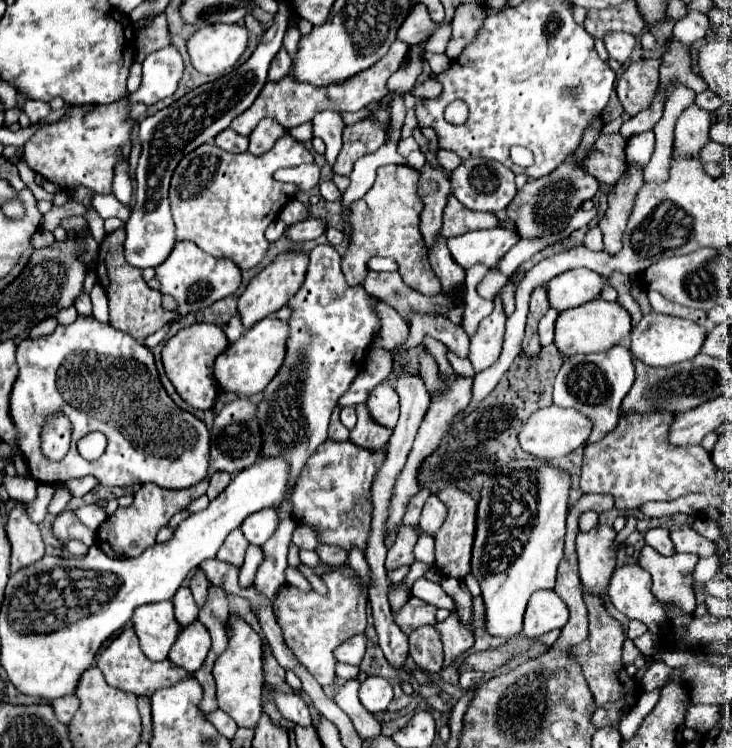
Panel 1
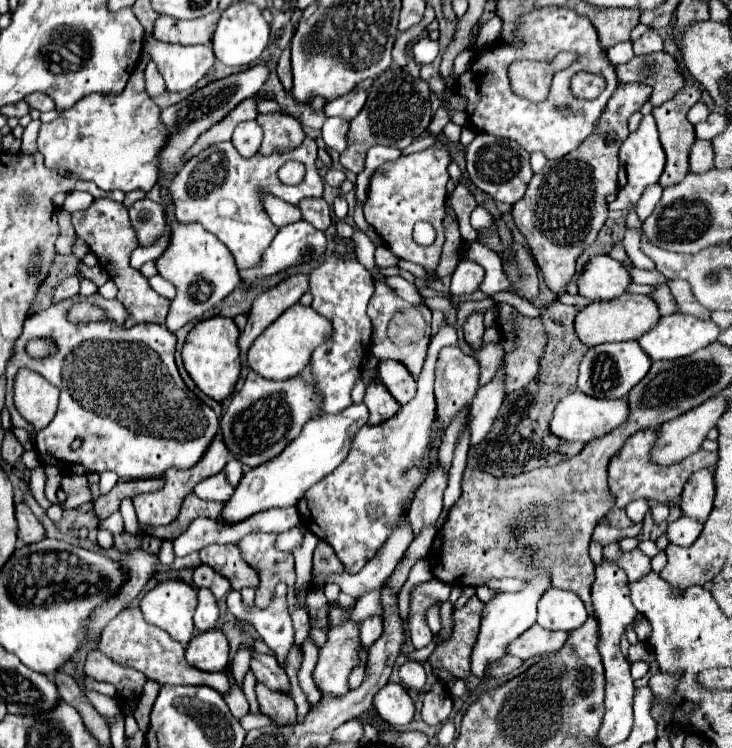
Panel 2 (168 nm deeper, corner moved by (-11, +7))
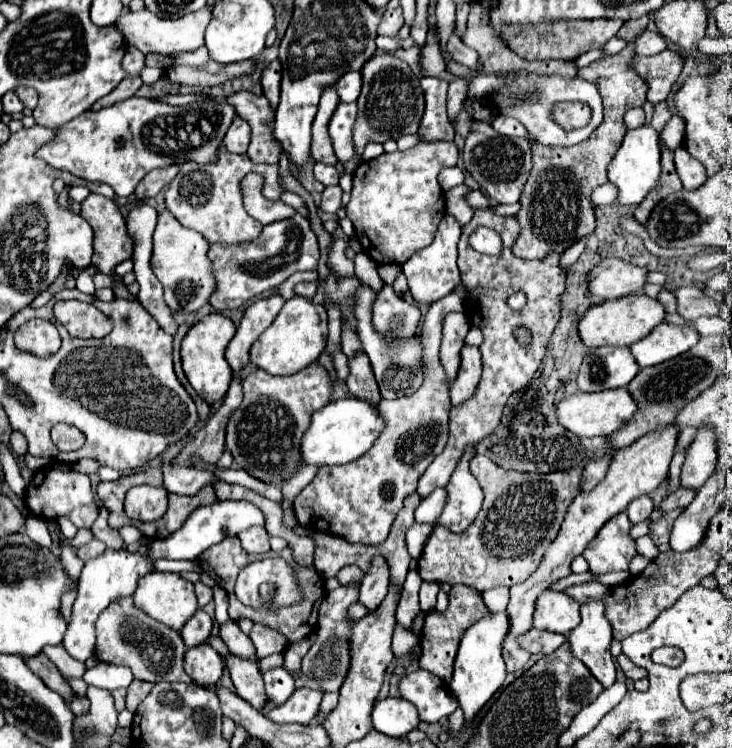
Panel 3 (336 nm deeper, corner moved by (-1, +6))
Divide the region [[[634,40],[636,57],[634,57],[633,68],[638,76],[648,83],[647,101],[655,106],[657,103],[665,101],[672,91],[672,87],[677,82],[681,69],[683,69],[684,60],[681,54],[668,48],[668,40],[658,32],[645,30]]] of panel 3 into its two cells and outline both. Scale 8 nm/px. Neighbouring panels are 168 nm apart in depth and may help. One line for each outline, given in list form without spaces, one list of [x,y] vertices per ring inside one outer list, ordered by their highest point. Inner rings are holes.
[[[650,30],[639,34],[635,40],[635,54],[639,56],[657,55],[668,48],[668,40]]]
[[[669,48],[657,55],[634,57],[634,70],[648,83],[648,102],[655,106],[665,101],[680,76],[683,61],[681,54]]]

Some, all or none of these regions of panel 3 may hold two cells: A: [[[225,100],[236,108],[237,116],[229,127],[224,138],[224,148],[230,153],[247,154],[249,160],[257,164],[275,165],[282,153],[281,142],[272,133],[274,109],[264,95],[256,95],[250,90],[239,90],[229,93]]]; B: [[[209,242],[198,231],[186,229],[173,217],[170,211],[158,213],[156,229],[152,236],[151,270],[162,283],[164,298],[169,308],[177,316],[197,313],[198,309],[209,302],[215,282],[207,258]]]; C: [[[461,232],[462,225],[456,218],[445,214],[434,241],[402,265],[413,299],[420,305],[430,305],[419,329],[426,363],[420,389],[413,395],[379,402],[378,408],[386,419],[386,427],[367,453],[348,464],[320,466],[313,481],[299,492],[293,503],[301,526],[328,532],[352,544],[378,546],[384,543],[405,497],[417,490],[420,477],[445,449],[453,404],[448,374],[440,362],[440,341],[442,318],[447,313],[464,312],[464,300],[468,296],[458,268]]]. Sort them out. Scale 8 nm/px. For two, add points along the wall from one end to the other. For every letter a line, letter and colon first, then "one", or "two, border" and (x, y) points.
A: two, border (237, 116), (242, 117), (251, 127), (246, 153)
B: one
C: two, border (461, 284), (445, 295), (430, 306)

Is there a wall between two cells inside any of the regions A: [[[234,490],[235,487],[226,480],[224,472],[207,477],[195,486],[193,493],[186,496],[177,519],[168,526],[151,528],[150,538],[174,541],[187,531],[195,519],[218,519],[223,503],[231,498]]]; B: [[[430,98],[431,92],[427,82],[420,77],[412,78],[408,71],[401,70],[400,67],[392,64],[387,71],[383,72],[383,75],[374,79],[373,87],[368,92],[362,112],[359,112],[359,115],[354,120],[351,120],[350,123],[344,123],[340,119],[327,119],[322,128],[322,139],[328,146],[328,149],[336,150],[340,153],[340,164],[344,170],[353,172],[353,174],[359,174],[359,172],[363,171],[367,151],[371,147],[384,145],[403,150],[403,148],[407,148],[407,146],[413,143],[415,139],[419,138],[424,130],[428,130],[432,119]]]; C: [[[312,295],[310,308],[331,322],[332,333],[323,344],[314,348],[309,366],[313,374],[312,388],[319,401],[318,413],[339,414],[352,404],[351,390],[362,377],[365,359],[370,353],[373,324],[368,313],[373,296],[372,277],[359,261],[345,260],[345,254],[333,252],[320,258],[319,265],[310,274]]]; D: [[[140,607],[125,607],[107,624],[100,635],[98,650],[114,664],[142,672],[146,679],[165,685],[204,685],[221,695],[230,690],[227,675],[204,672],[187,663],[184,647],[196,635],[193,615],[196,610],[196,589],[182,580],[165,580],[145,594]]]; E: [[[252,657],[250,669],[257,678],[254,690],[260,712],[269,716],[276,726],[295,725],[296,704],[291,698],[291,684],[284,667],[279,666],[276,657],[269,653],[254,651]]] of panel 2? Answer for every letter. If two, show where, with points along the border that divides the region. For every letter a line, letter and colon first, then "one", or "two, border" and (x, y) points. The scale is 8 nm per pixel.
A: two, border (193, 493), (202, 499), (220, 501), (222, 503)
B: two, border (349, 123), (346, 144), (341, 153)
C: one
D: two, border (140, 607), (143, 617), (149, 623), (159, 627), (172, 639), (175, 639), (184, 646)
E: two, border (257, 681), (272, 691), (280, 691), (290, 696)

